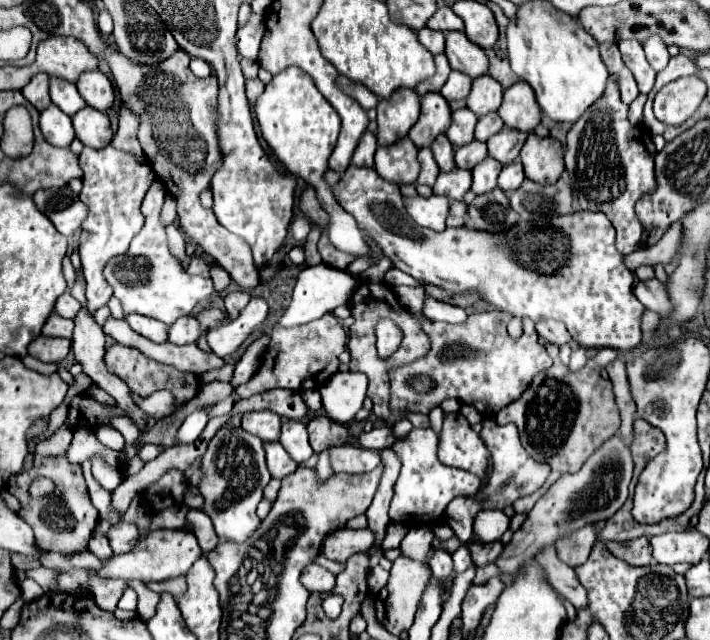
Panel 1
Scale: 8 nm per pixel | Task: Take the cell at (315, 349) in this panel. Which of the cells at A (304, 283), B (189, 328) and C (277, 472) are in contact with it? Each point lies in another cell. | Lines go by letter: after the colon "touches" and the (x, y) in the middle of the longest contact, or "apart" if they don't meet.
A: touches (303, 323)
B: apart
C: apart

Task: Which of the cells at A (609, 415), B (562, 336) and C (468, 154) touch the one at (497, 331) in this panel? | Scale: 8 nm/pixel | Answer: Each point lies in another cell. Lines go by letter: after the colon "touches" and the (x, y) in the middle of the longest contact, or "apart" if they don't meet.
A: touches (531, 381)
B: touches (537, 333)
C: apart

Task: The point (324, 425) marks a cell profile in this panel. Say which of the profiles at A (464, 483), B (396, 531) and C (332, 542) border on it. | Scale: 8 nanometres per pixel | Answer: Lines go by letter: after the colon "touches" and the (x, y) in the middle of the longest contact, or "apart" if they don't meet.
A: apart
B: apart
C: apart

